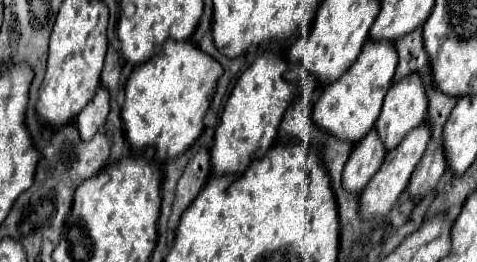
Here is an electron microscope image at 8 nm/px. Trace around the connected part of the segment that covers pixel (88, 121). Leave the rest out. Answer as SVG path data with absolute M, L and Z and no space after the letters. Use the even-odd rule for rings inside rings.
M99 87L95 97L89 101L89 105L85 105L85 109L81 109L81 113L75 119L81 141L91 141L95 133L103 129L107 115L109 115L109 93L105 87Z

